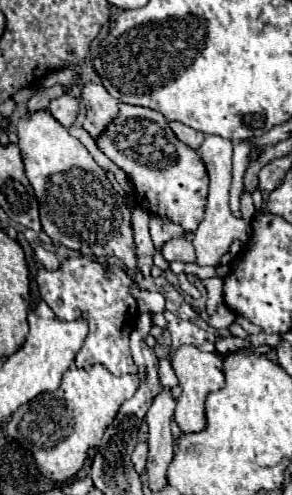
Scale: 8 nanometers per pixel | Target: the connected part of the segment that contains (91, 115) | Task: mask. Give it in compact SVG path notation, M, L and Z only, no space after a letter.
M95 83L83 85L81 97L83 97L83 105L87 107L83 129L93 137L93 141L97 141L97 137L101 137L101 133L107 129L109 121L117 117L119 101L113 99L103 85L95 85Z

